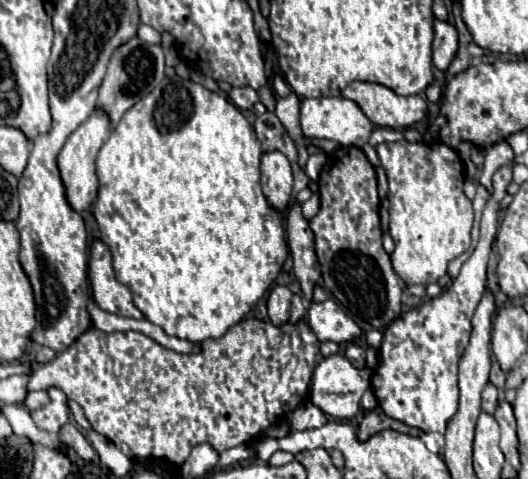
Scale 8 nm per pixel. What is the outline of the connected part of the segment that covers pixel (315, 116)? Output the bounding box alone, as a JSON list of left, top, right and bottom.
[300,97,372,147]

